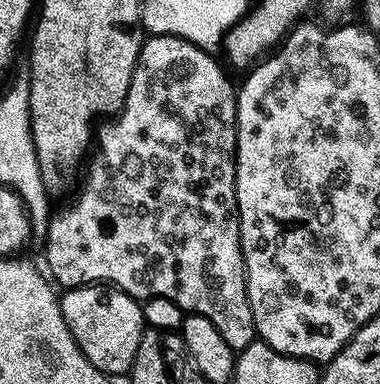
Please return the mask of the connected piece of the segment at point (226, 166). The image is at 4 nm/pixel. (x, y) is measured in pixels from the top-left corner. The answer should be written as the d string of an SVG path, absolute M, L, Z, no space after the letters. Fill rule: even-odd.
M155 34L146 37L141 45L139 60L135 64L135 72L131 76L131 84L127 92L125 107L105 126L96 131L95 149L88 159L89 171L85 174L85 183L81 186L81 195L77 203L66 214L54 213L49 219L48 233L43 238L45 243L45 262L49 265L48 273L58 287L110 284L136 299L150 297L166 298L179 308L190 314L207 316L215 328L231 344L235 352L247 348L255 340L253 329L253 313L245 287L245 261L241 251L241 233L239 232L239 216L237 215L237 95L235 86L229 83L227 75L212 53L189 42L186 38L176 38L170 34Z

